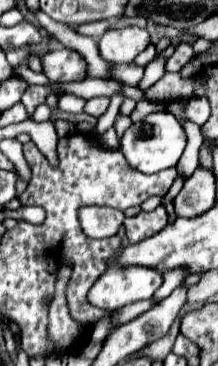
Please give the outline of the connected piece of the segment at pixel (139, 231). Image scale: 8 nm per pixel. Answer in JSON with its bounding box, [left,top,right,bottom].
[123,205,167,243]

